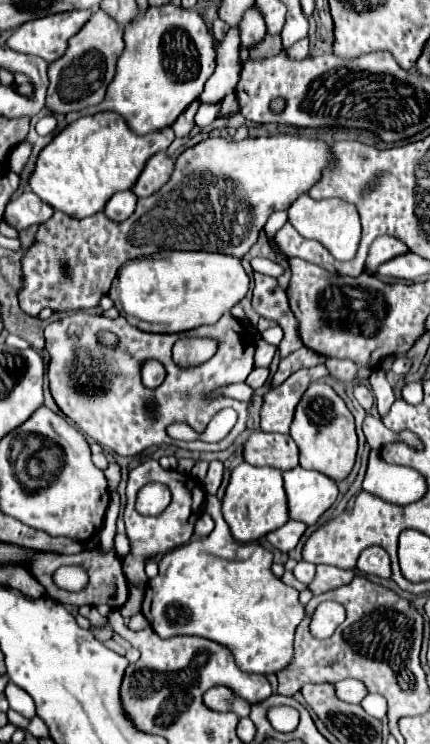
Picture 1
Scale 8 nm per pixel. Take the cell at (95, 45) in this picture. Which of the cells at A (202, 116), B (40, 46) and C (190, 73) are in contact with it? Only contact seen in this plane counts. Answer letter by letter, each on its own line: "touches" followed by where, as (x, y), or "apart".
A: apart
B: touches (70, 37)
C: touches (115, 70)

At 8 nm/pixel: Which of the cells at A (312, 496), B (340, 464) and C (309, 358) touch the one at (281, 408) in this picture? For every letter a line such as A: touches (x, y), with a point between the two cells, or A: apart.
A: apart
B: touches (299, 402)
C: touches (296, 371)

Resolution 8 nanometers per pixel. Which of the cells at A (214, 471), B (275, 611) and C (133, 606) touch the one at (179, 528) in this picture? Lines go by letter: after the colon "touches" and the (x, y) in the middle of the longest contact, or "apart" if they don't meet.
A: touches (203, 489)
B: touches (176, 547)
C: touches (136, 586)

